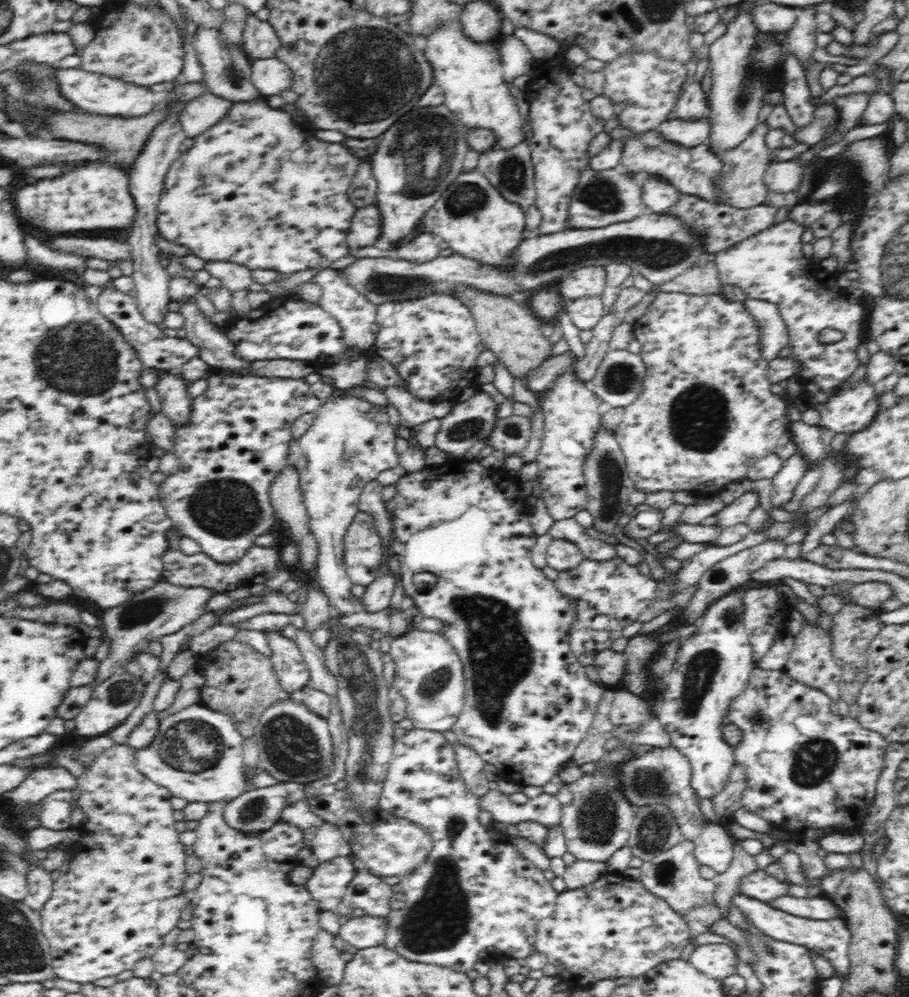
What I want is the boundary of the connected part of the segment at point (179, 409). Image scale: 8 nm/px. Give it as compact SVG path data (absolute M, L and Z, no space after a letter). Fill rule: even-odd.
M160 370L158 371L158 382L154 388L161 401L161 412L170 418L172 425L175 428L188 425L191 420L193 400L193 397L188 395L188 383L175 371Z

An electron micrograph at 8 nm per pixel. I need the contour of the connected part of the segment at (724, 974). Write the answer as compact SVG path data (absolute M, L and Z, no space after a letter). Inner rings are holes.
M723 943L698 946L692 950L689 962L700 973L723 980L737 974L740 960L732 946Z

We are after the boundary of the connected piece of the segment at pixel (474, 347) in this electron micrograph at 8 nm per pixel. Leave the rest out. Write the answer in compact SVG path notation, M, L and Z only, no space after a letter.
M432 293L417 299L384 302L384 304L379 304L376 312L376 325L379 326L379 332L375 334L374 347L376 354L394 365L401 380L406 382L406 388L409 389L416 398L430 403L452 401L458 399L464 388L476 386L476 378L479 373L479 367L476 364L476 360L478 360L478 356L480 356L481 353L484 354L487 348L485 347L485 343L482 342L480 333L476 331L476 322L474 321L474 317L472 317L471 310L467 306L464 306L453 294Z

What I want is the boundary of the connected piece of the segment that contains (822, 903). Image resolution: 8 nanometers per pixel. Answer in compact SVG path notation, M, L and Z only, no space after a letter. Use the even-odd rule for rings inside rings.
M786 895L770 900L767 904L787 914L811 920L828 921L843 918L842 911L833 904L831 897L826 895L815 898L792 898Z

